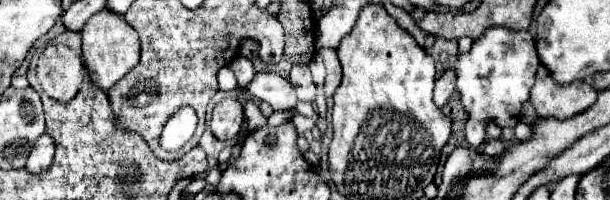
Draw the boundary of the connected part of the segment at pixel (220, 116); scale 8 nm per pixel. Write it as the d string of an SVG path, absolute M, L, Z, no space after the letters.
M223 99L215 105L213 117L211 117L211 129L213 135L221 141L233 139L243 123L243 107L237 99Z

